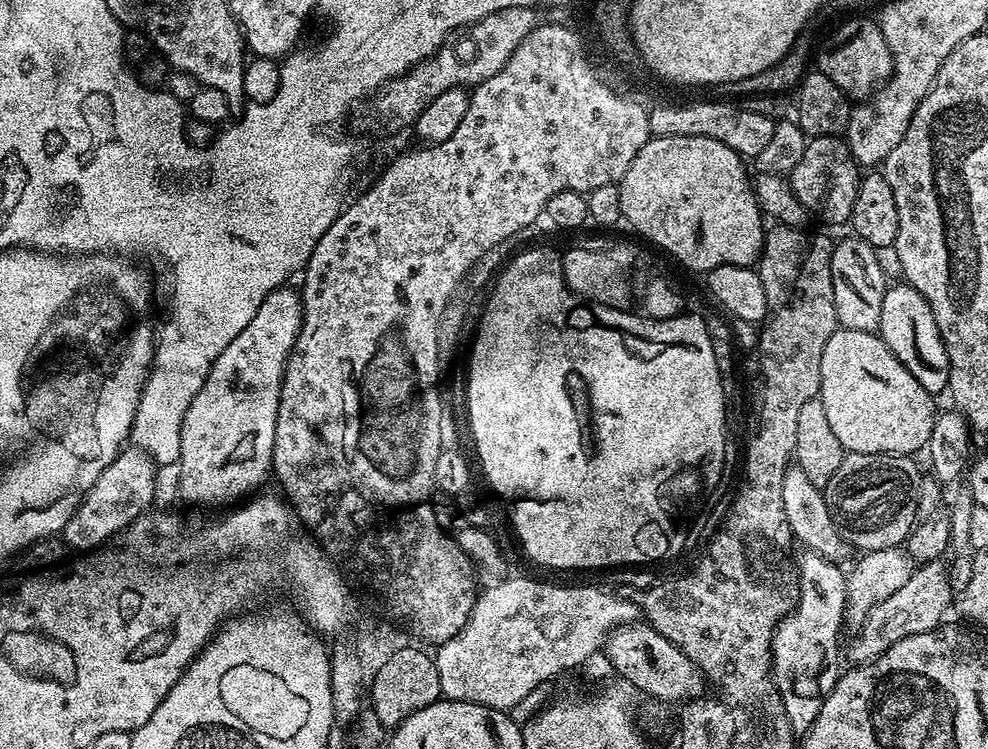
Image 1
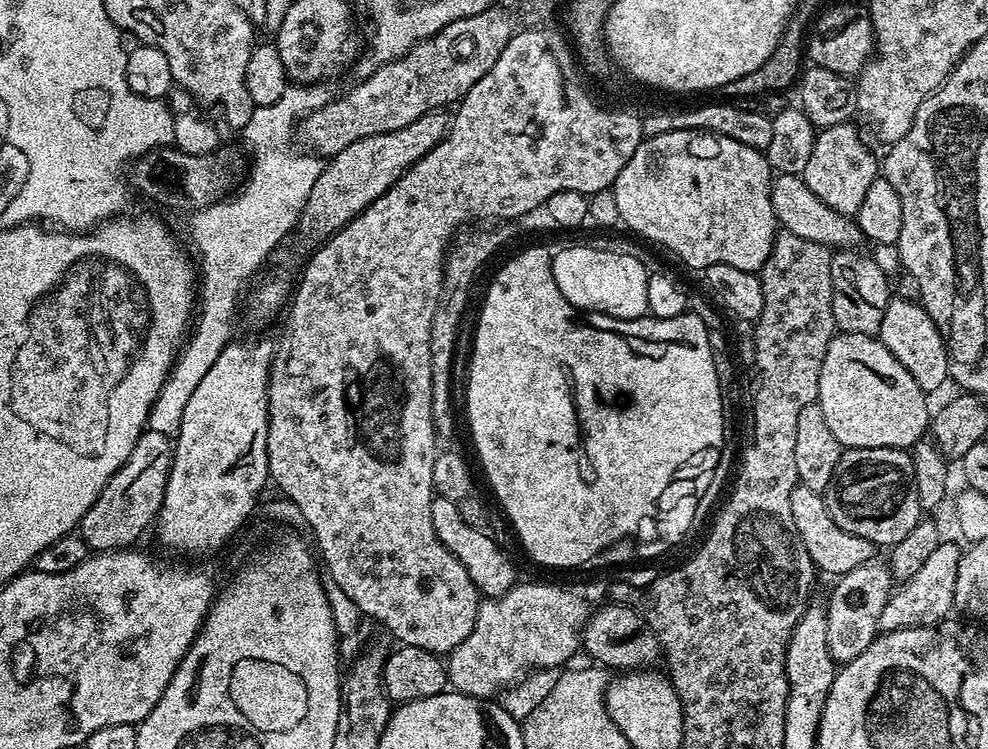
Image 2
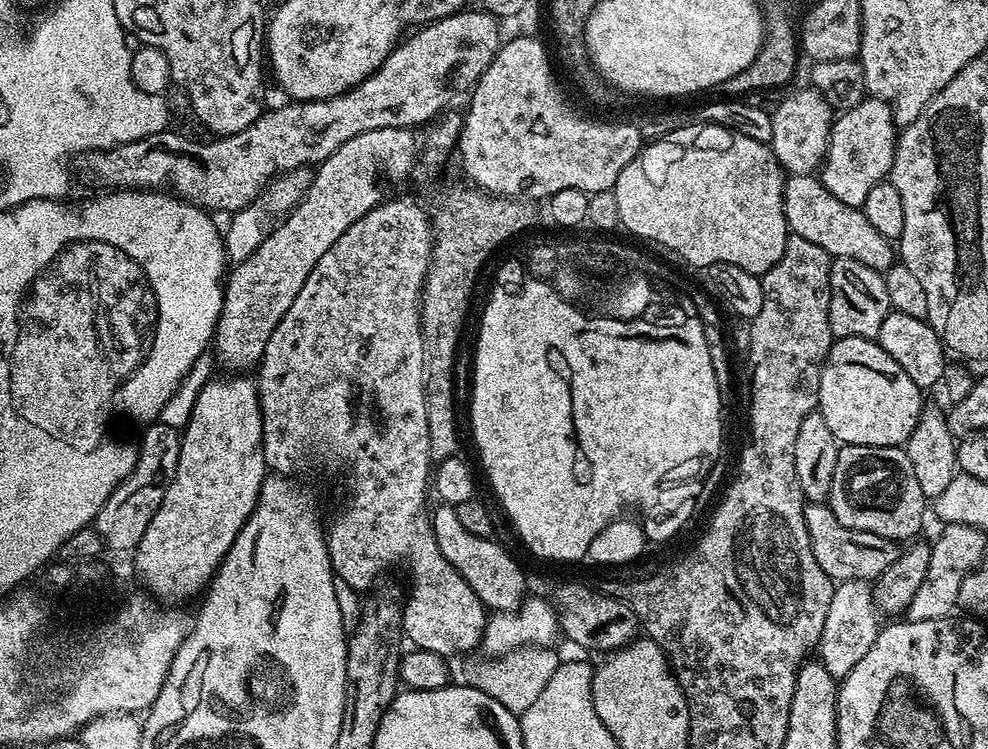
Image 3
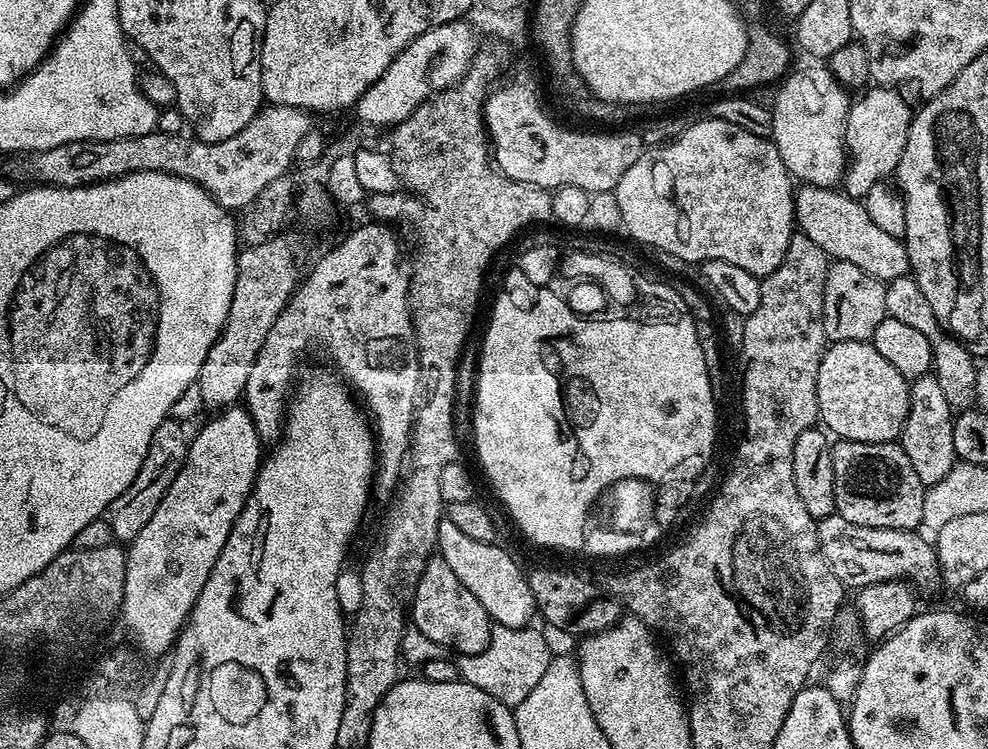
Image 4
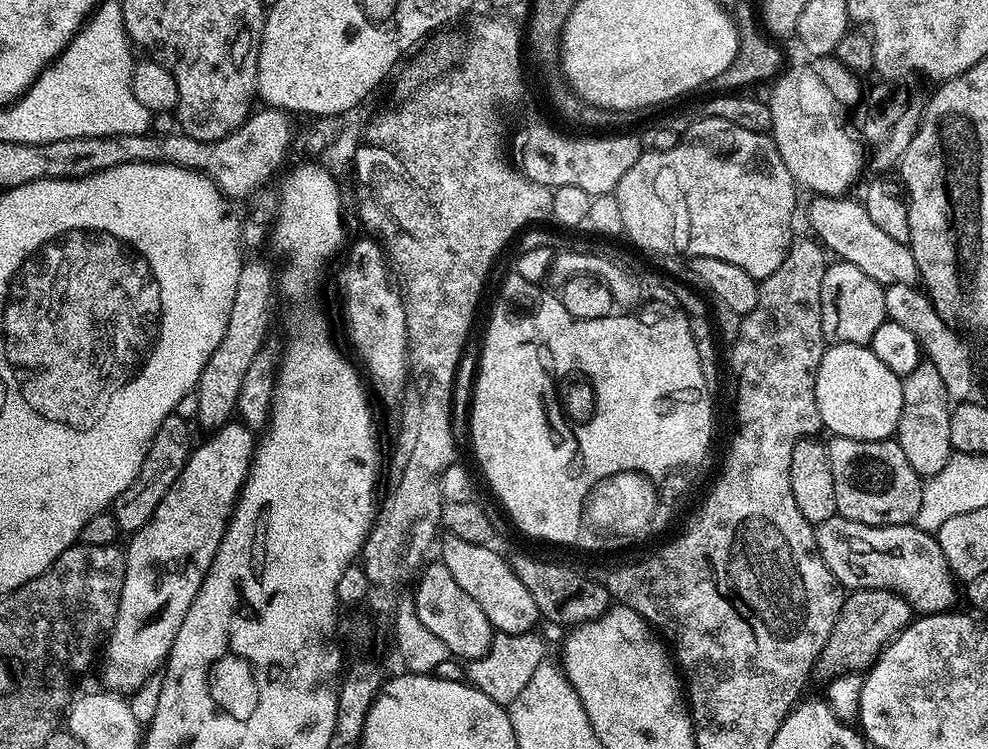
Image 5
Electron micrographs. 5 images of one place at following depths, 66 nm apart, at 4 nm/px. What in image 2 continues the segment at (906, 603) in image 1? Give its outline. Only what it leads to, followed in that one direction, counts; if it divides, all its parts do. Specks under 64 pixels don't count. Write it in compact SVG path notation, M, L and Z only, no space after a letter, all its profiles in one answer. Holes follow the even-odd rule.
M941 542L938 550L934 550L934 554L926 558L926 566L922 566L922 570L914 574L914 578L901 583L892 592L888 604L882 610L879 631L885 633L903 628L926 628L941 623L954 608L955 583L961 555L961 549L956 549L948 542Z

